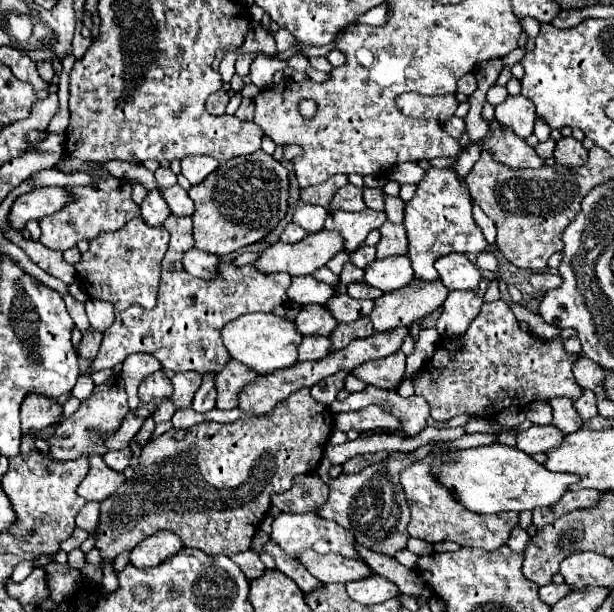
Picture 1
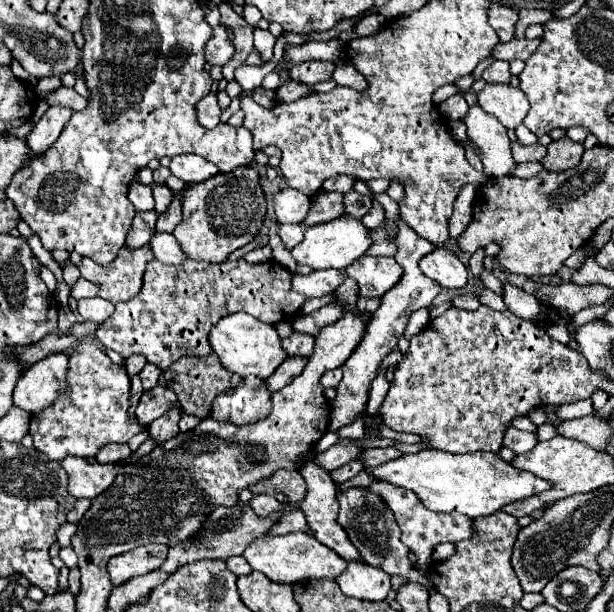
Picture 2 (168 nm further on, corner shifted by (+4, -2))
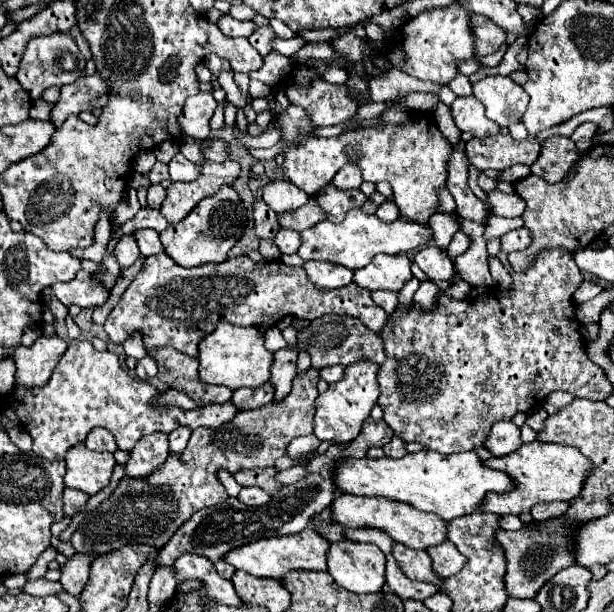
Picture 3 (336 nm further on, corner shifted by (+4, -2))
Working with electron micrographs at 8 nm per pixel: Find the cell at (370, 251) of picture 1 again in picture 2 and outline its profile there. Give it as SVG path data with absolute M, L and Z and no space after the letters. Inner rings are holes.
M384 241L380 243L374 243L364 255L394 257L396 252L397 246L395 243L389 243L389 241Z

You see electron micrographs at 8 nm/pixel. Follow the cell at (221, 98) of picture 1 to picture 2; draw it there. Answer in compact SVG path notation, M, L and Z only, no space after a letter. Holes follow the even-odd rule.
M208 94L196 104L196 118L204 128L214 128L220 122L220 108L214 94Z

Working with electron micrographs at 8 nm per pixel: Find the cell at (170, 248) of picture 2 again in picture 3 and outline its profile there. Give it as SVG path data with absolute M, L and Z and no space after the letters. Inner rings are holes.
M138 230L136 232L136 240L138 240L138 246L140 246L140 252L142 256L158 256L164 252L164 246L160 242L160 234L156 230Z

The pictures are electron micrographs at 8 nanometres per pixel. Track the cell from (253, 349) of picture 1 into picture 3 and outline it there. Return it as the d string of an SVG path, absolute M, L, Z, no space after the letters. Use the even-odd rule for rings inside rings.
M220 322L212 334L200 342L200 378L208 384L224 384L232 390L242 386L260 386L270 380L274 354L264 346L264 334L254 326L236 326Z

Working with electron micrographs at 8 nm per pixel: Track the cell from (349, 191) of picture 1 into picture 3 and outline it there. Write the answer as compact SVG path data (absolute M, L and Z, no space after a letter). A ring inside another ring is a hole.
M310 198L304 204L304 208L298 208L296 212L288 212L288 216L280 216L278 214L278 220L280 220L282 228L290 228L290 230L302 232L302 230L312 228L318 222L326 220L326 214L324 214L322 206L316 202L316 198Z

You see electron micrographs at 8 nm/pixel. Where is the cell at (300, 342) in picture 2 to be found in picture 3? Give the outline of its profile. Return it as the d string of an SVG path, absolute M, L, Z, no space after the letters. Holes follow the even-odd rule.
M282 348L274 352L274 364L272 364L272 384L276 384L276 396L274 400L282 400L290 392L292 378L296 376L296 360L298 352L292 348Z

